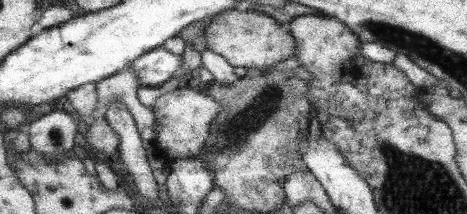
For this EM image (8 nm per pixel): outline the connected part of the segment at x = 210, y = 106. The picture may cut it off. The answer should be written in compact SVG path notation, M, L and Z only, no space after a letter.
M177 88L163 94L153 103L155 116L155 134L157 134L157 148L165 162L172 168L173 162L183 158L195 158L202 149L203 142L211 136L211 123L219 114L221 104L207 96L205 91L194 88Z

